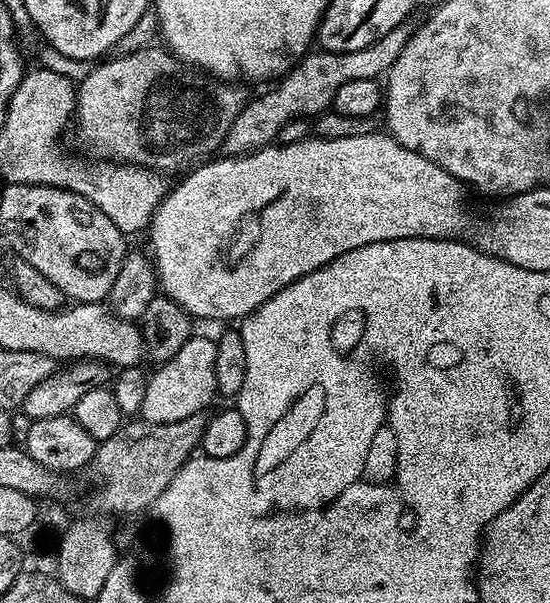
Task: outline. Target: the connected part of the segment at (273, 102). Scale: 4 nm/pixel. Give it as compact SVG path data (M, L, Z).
M410 22L402 23L397 29L385 33L373 45L349 53L337 53L322 49L312 50L302 56L295 66L278 80L272 91L259 95L256 99L248 98L243 104L241 113L229 125L221 151L224 156L248 155L249 152L274 144L278 130L291 120L302 120L304 117L318 117L334 104L337 89L345 81L365 81L386 76L387 70L401 57L401 49L411 40L413 27Z

